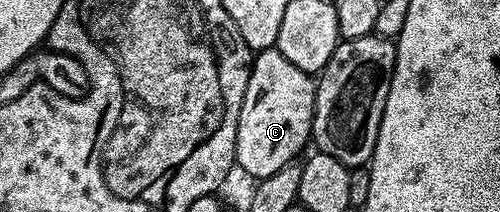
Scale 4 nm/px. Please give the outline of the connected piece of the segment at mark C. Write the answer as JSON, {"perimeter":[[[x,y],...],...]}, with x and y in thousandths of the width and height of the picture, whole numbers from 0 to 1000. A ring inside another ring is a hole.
{"perimeter":[[[528,231],[508,255],[474,580],[470,778],[476,792],[486,792],[508,844],[524,844],[596,745],[590,736],[624,660],[630,406],[624,349],[586,316],[556,231]]]}

